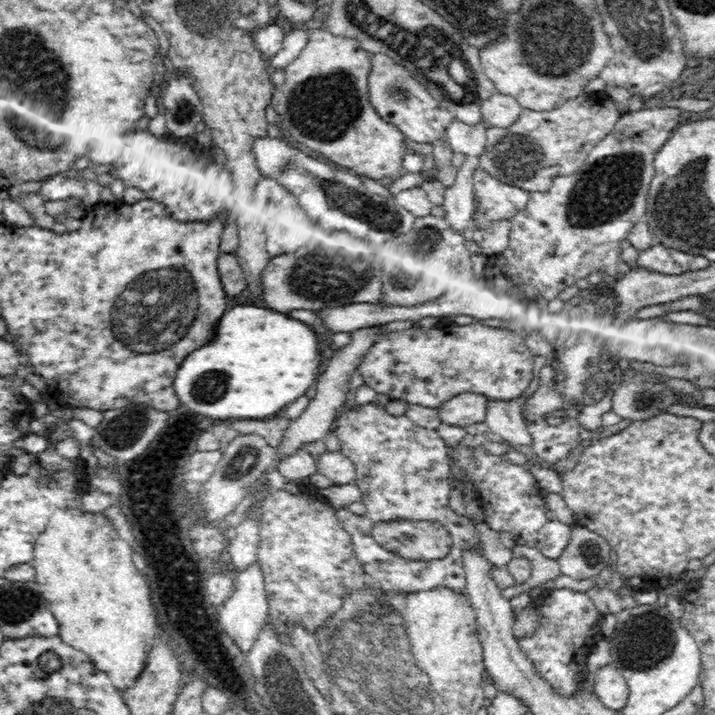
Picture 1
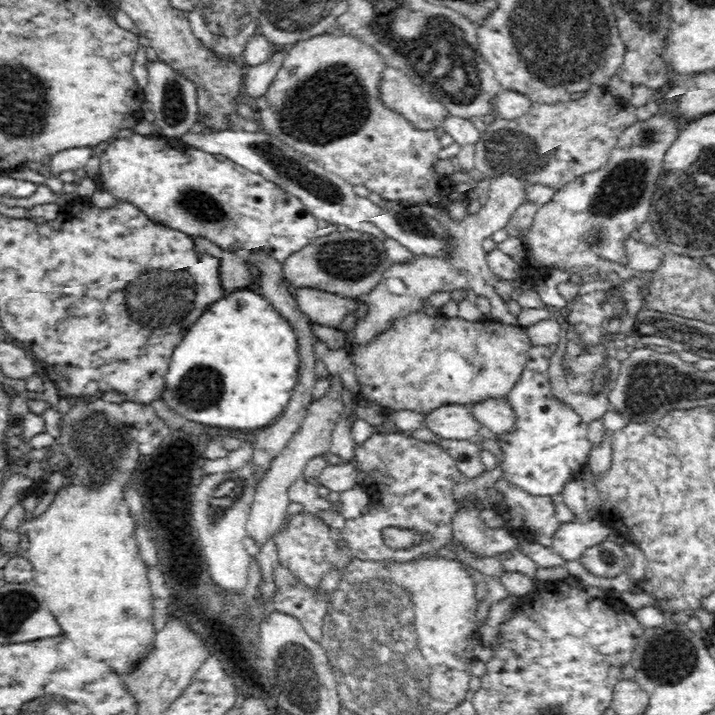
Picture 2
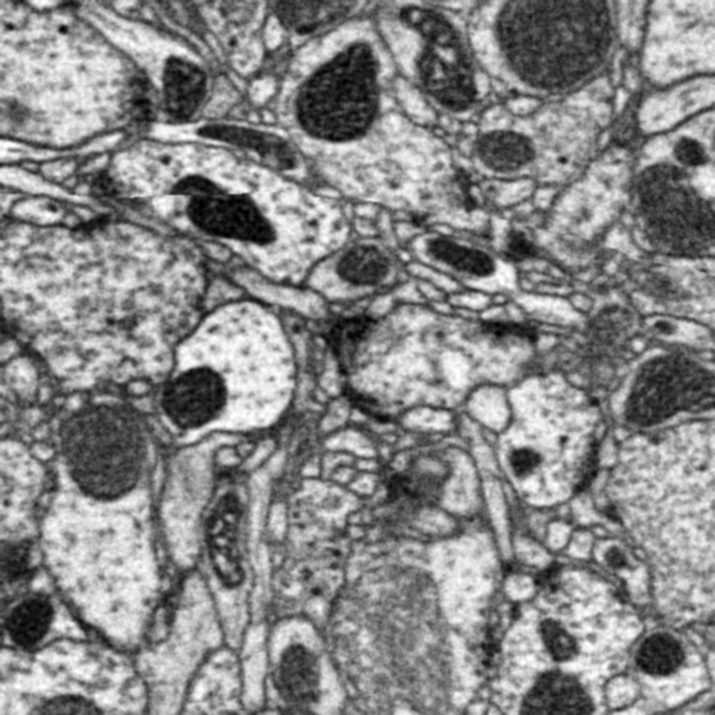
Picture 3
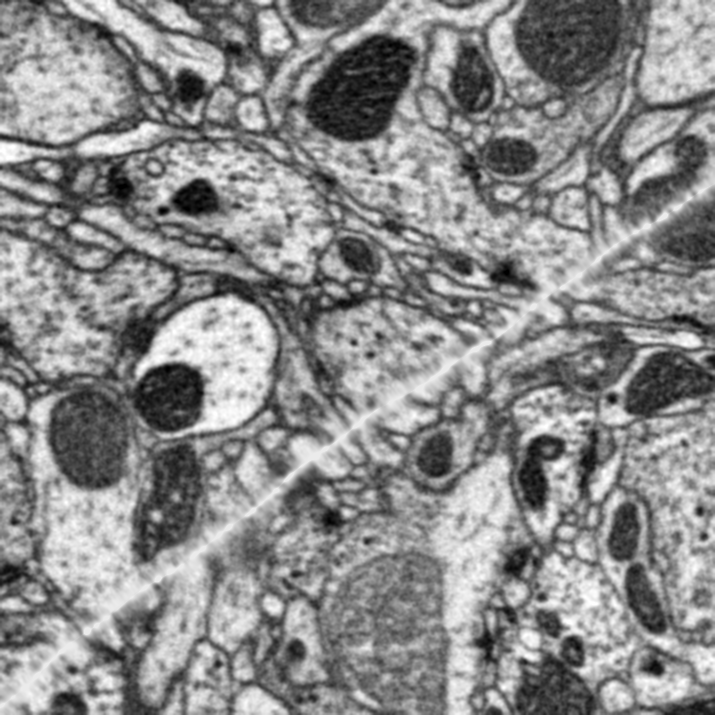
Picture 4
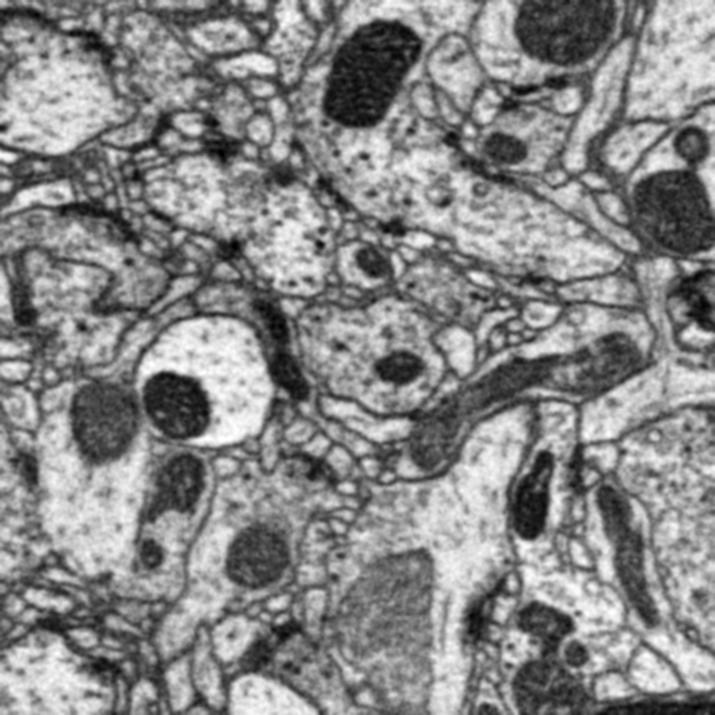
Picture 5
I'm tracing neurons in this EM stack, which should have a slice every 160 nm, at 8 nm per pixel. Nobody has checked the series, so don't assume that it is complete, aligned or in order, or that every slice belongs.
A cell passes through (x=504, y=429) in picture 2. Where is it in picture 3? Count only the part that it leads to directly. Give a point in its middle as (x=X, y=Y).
(x=488, y=404)

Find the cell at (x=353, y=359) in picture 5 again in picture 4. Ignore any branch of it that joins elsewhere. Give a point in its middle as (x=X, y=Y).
(x=389, y=354)

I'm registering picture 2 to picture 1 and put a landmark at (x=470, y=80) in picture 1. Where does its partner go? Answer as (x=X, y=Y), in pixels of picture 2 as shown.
(x=475, y=78)

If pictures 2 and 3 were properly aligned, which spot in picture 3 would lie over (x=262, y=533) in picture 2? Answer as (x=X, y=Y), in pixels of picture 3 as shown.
(x=264, y=535)

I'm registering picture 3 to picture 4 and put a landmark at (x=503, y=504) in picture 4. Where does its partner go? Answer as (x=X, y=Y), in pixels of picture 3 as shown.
(x=500, y=509)

